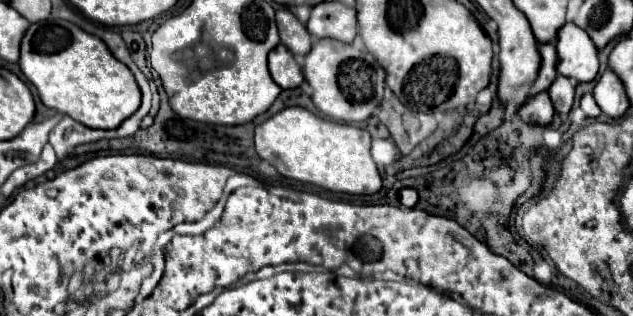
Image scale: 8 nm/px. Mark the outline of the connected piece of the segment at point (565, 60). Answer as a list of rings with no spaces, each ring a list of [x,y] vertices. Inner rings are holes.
[[[567,22],[557,34],[557,72],[575,80],[591,82],[599,70],[597,48],[591,44],[591,36],[573,22]]]

